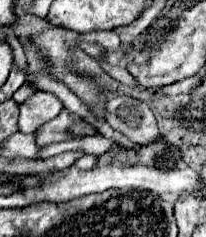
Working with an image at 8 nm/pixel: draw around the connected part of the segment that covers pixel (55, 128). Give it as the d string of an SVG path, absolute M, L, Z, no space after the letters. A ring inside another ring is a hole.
M62 108L62 112L56 118L48 120L46 124L42 124L36 130L36 144L38 146L48 146L48 144L54 144L54 142L62 142L62 140L74 138L70 134L70 128L74 124L88 124L88 126L92 126L86 118L70 112L68 108Z

